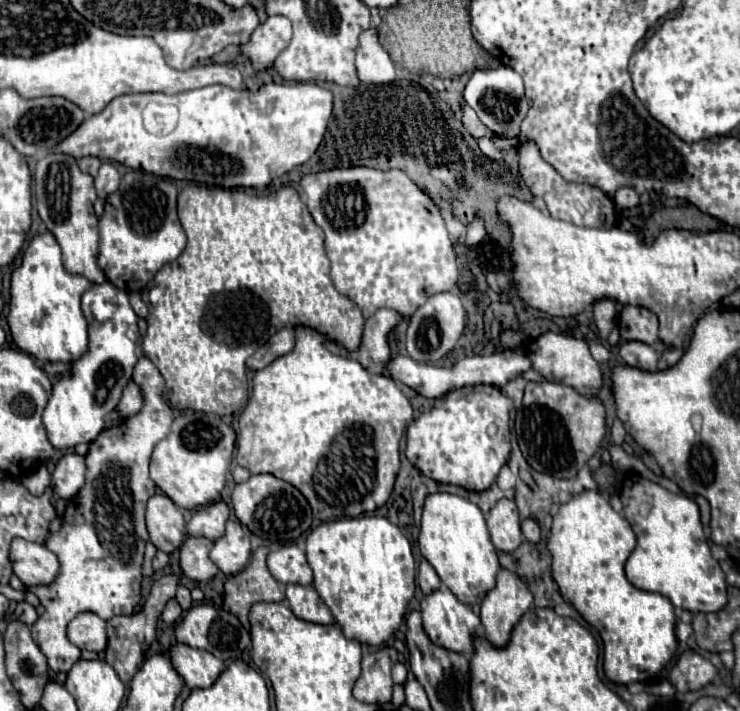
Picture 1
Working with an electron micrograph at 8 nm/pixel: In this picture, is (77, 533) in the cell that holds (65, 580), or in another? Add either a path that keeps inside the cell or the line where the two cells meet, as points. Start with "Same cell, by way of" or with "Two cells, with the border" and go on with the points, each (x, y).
Same cell, by way of (69, 557)

